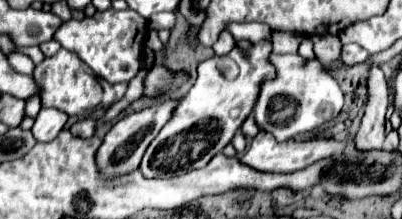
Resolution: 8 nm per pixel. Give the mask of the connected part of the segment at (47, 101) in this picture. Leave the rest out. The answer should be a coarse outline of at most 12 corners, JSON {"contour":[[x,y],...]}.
{"contour":[[67,49],[35,65],[43,107],[85,115],[117,103],[127,83],[87,75]]}

